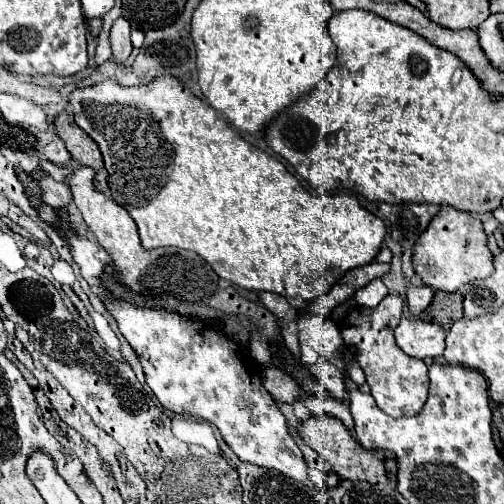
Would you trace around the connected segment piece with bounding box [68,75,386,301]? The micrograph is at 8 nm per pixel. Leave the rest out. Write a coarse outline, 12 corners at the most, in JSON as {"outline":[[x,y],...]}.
{"outline":[[178,79],[72,91],[144,249],[304,301],[386,235]]}

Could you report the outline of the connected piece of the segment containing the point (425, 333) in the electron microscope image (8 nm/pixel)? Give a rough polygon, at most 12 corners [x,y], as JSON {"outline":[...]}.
{"outline":[[400,319],[396,345],[414,359],[440,357],[438,323]]}

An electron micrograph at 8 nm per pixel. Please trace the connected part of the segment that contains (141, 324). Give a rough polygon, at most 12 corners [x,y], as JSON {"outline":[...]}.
{"outline":[[64,231],[164,409],[240,461],[310,485],[284,415],[234,341],[114,299],[98,245]]}

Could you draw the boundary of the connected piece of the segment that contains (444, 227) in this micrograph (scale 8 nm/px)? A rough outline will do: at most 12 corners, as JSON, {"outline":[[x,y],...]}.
{"outline":[[442,207],[412,267],[452,293],[492,273],[482,221]]}

